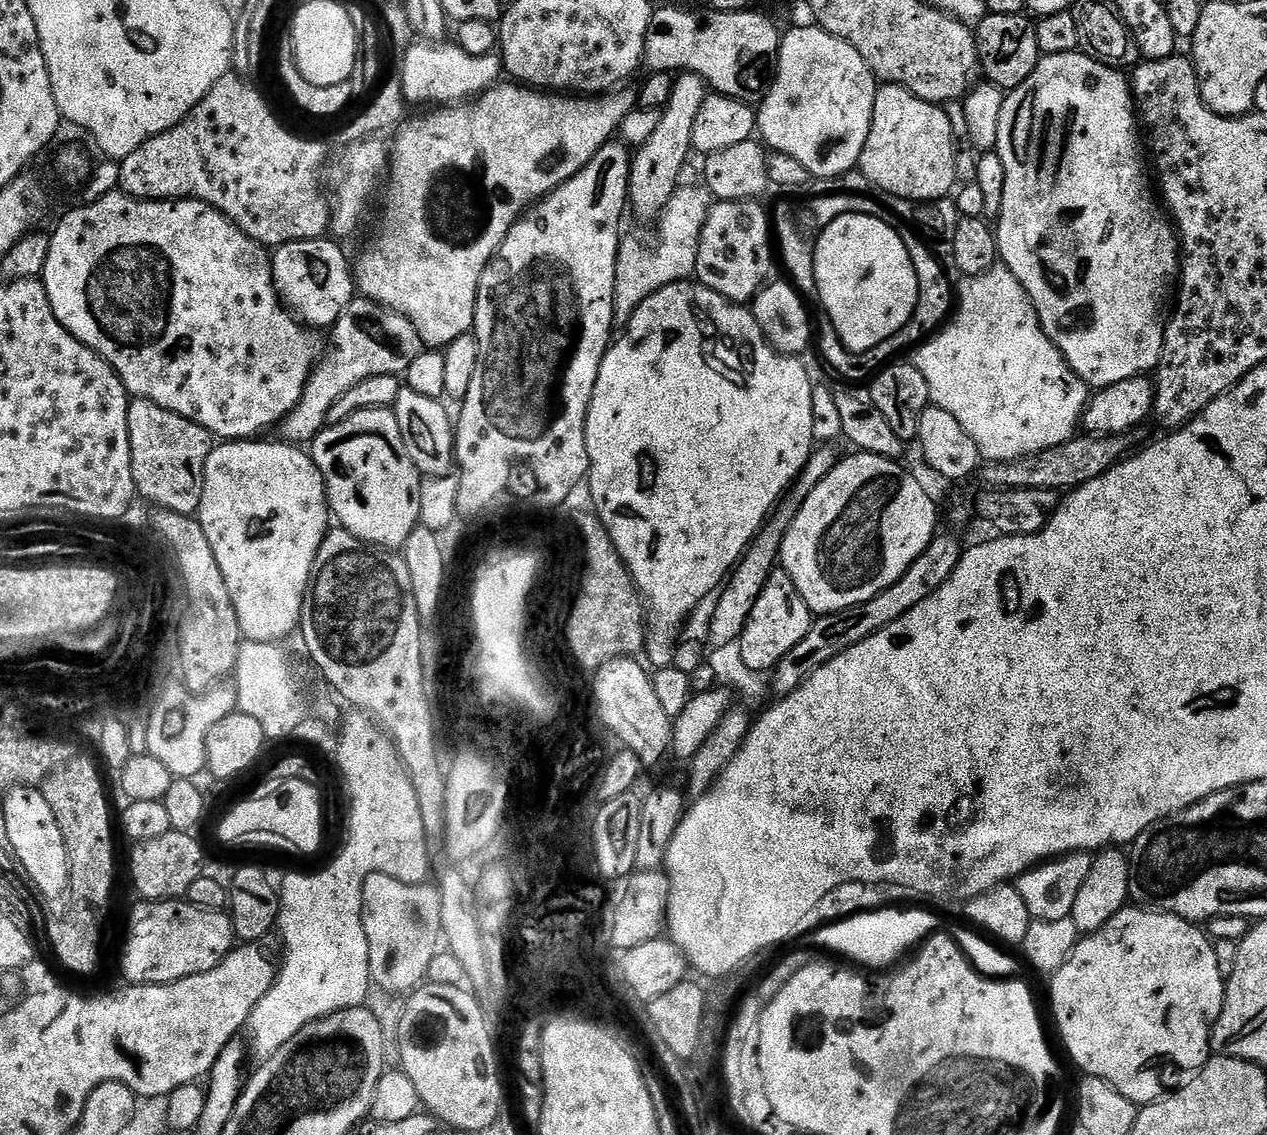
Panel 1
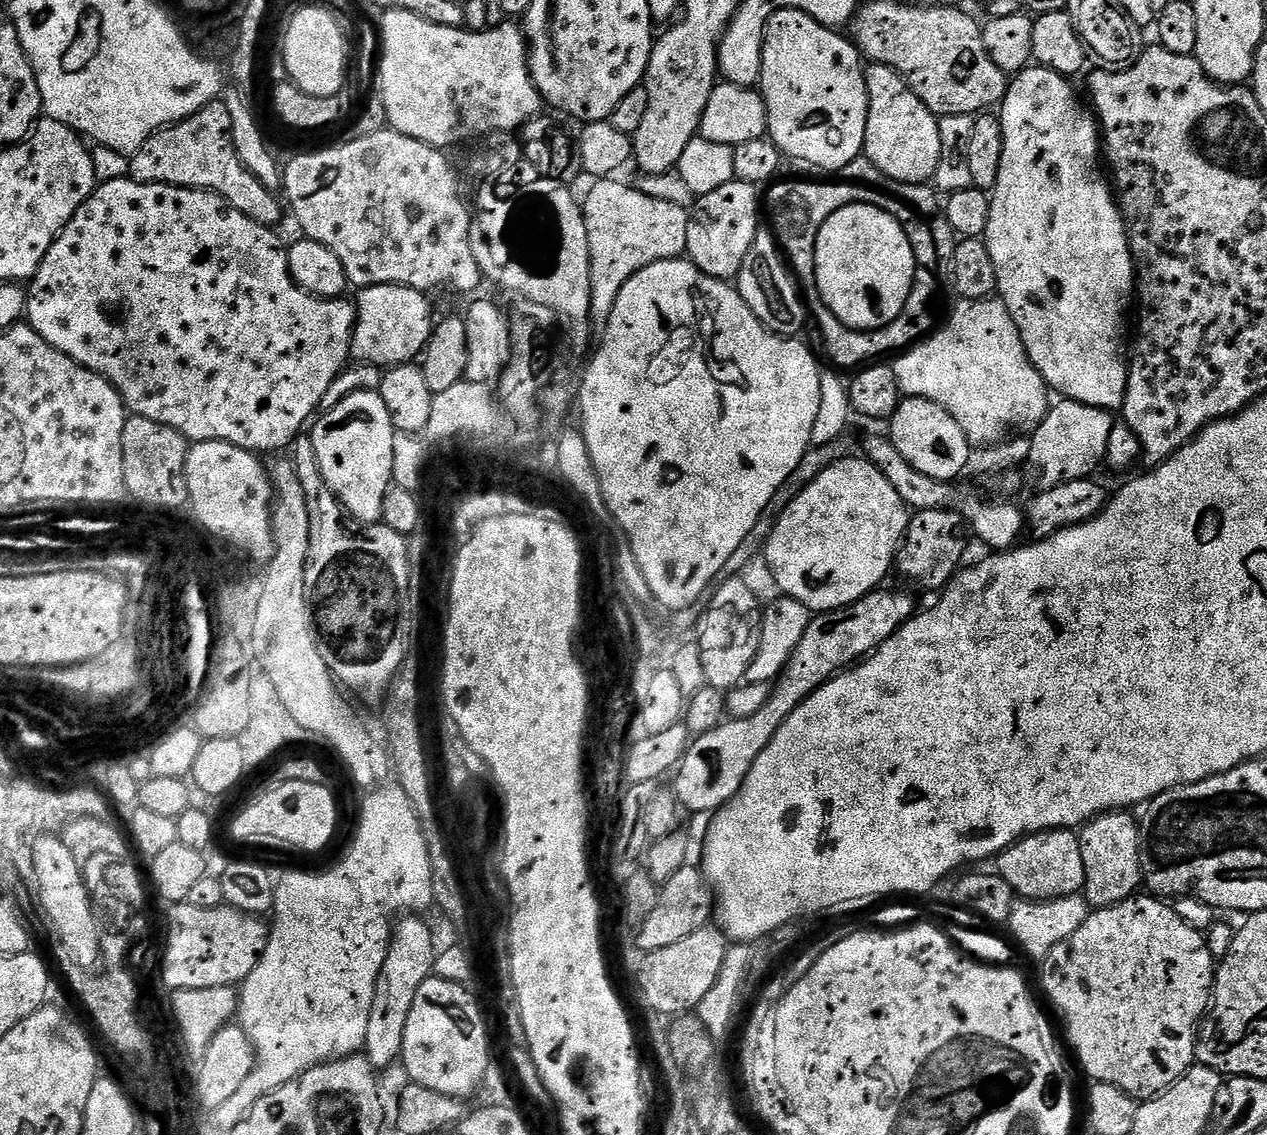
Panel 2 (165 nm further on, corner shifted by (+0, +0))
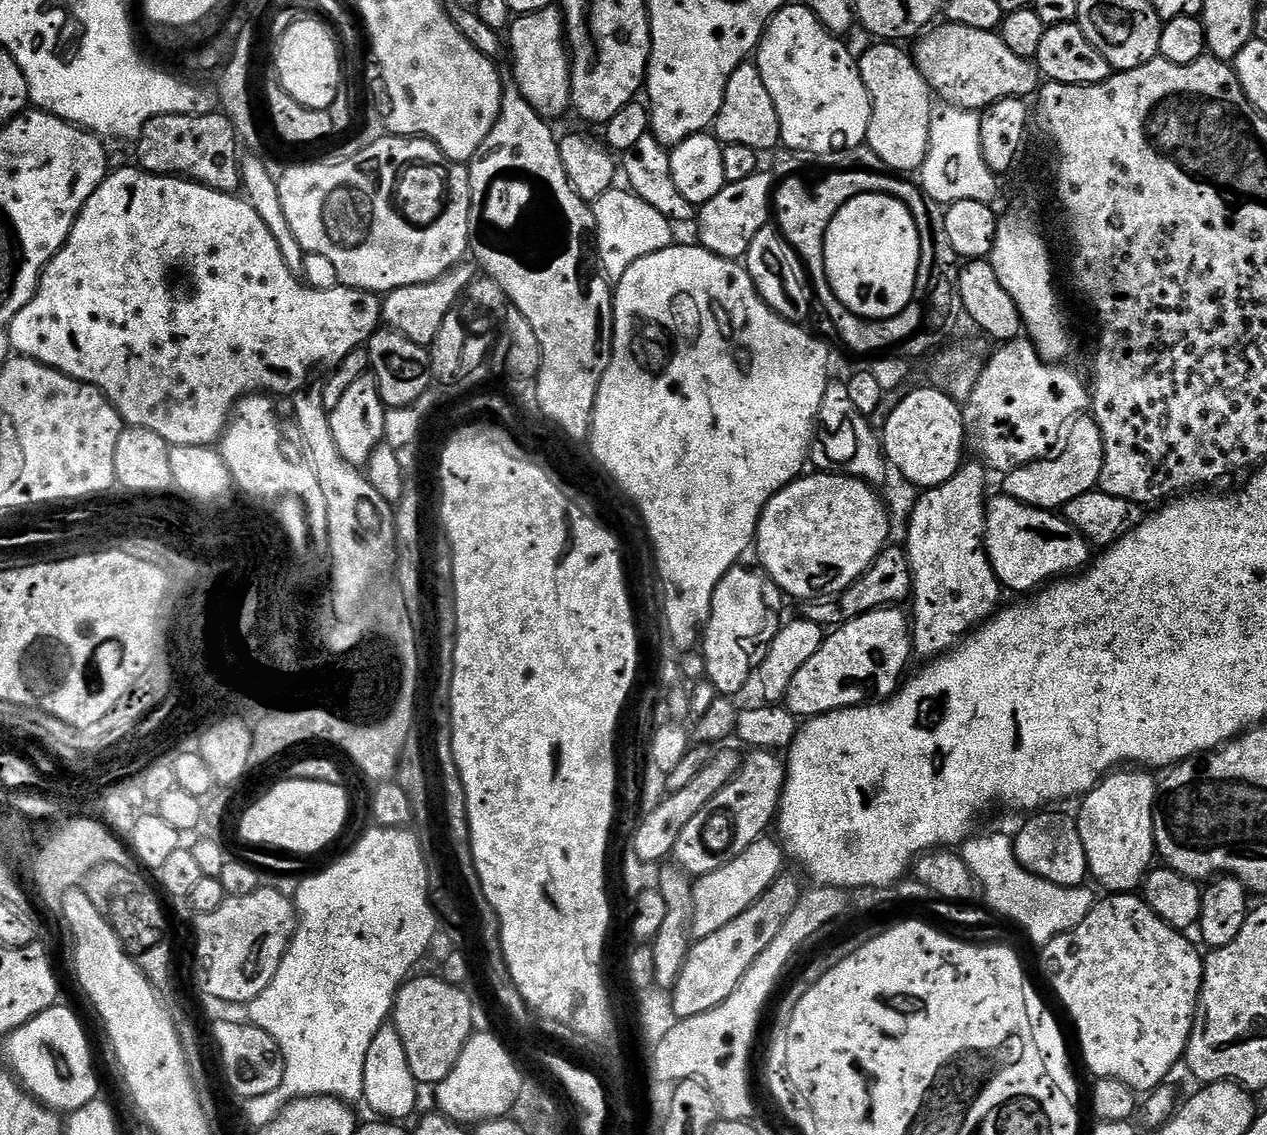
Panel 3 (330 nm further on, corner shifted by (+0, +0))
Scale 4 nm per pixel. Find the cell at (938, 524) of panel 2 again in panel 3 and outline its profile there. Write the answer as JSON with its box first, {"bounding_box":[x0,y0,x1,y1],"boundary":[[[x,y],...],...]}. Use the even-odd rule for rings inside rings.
{"bounding_box":[802,546,912,628],"boundary":[[[886,546],[878,554],[864,575],[860,576],[844,592],[837,597],[823,601],[811,601],[807,603],[802,612],[803,619],[810,620],[823,628],[837,628],[847,621],[852,621],[862,614],[870,614],[879,608],[900,606],[912,595],[912,562],[904,556],[901,549],[896,546]]]}

